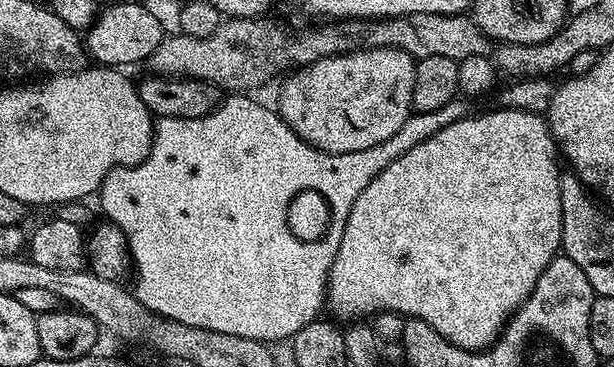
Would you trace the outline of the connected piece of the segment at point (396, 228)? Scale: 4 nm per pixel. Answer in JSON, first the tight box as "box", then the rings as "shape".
{"box":[327,107,563,351],"shape":[[[502,107],[502,108],[500,108],[500,109],[492,109],[492,110],[493,110],[493,111],[485,111],[485,112],[483,112],[483,113],[482,113],[482,115],[476,115],[476,113],[470,113],[470,114],[468,114],[468,115],[466,115],[466,116],[465,116],[465,118],[464,118],[464,119],[460,119],[460,120],[459,120],[459,121],[455,121],[455,122],[454,122],[454,123],[452,123],[452,124],[451,124],[451,125],[447,125],[447,129],[439,129],[439,133],[435,133],[435,135],[434,135],[434,136],[433,136],[433,137],[427,137],[427,139],[426,139],[426,140],[425,140],[425,141],[419,141],[419,145],[415,145],[415,146],[414,146],[414,147],[412,147],[412,148],[411,148],[411,149],[407,149],[407,153],[403,153],[403,154],[402,154],[402,155],[400,155],[400,156],[399,156],[399,157],[398,157],[398,158],[397,158],[397,159],[396,159],[396,160],[395,160],[395,161],[391,161],[391,165],[387,165],[387,166],[386,166],[386,167],[385,167],[385,168],[383,168],[383,169],[382,169],[382,171],[380,171],[380,173],[378,173],[378,174],[377,174],[377,176],[375,176],[375,178],[373,178],[373,180],[371,180],[371,181],[370,181],[370,183],[369,183],[369,184],[368,184],[368,185],[367,185],[367,189],[363,189],[363,193],[359,193],[359,197],[355,197],[355,205],[351,205],[351,213],[350,213],[350,214],[349,214],[349,216],[348,216],[348,217],[347,217],[347,225],[346,225],[346,226],[345,226],[345,228],[344,228],[344,229],[343,229],[343,237],[342,237],[342,238],[341,238],[341,244],[340,244],[340,245],[339,245],[339,249],[338,249],[338,250],[337,250],[337,256],[336,256],[336,257],[335,257],[335,261],[334,261],[334,262],[333,262],[333,264],[332,264],[332,265],[331,265],[331,269],[330,269],[330,270],[329,270],[329,289],[328,289],[328,292],[327,292],[327,307],[328,307],[328,310],[330,310],[330,309],[331,309],[331,310],[333,310],[333,311],[334,311],[334,313],[335,313],[335,314],[337,314],[337,315],[342,315],[342,317],[343,317],[343,318],[345,318],[345,321],[357,321],[357,320],[360,320],[360,319],[361,319],[361,318],[362,318],[362,317],[367,317],[367,316],[363,316],[363,315],[368,315],[368,317],[373,317],[373,316],[375,316],[375,315],[377,315],[377,313],[378,313],[378,312],[393,312],[393,313],[395,313],[395,314],[399,314],[399,315],[402,315],[402,316],[404,316],[404,317],[408,317],[408,318],[411,318],[411,319],[418,319],[418,320],[419,320],[419,321],[427,321],[427,325],[431,325],[431,329],[435,329],[435,333],[439,333],[439,337],[447,337],[447,341],[451,341],[451,345],[455,345],[455,346],[456,346],[456,347],[462,347],[462,348],[463,348],[463,349],[467,349],[467,350],[468,350],[468,351],[484,351],[484,350],[486,350],[486,348],[488,348],[488,347],[489,347],[489,346],[490,346],[490,345],[491,345],[491,344],[492,344],[492,343],[493,343],[493,342],[495,342],[495,341],[496,341],[496,339],[497,339],[497,336],[498,336],[498,335],[500,335],[500,333],[501,333],[501,330],[502,330],[502,329],[504,329],[504,327],[505,327],[505,324],[506,324],[506,323],[508,323],[508,322],[509,322],[509,316],[510,316],[510,315],[512,315],[512,314],[513,314],[513,312],[514,312],[514,311],[516,311],[516,310],[517,310],[517,308],[518,308],[518,307],[520,307],[520,306],[521,306],[521,303],[522,303],[522,301],[523,301],[523,300],[525,300],[525,299],[526,299],[526,297],[528,297],[528,295],[529,295],[529,294],[530,294],[530,293],[531,293],[531,289],[535,289],[535,281],[539,281],[539,277],[540,277],[540,276],[541,276],[541,274],[542,274],[542,273],[543,273],[543,269],[547,269],[547,265],[551,265],[551,261],[552,261],[552,260],[553,260],[553,259],[555,259],[555,258],[557,258],[557,256],[558,256],[558,254],[559,254],[559,252],[560,252],[560,251],[561,251],[561,176],[562,176],[562,174],[563,174],[563,171],[562,171],[562,168],[561,168],[561,169],[559,169],[559,168],[557,168],[557,159],[558,159],[558,163],[559,163],[559,148],[558,148],[558,146],[557,146],[557,141],[556,141],[556,139],[554,139],[554,137],[553,137],[553,133],[552,133],[552,131],[550,131],[550,129],[549,129],[549,124],[548,124],[548,122],[547,122],[547,119],[546,119],[546,116],[545,116],[545,115],[536,115],[536,114],[535,114],[535,113],[527,113],[527,112],[526,112],[526,111],[520,111],[520,110],[519,110],[519,109],[507,109],[507,108],[506,108],[506,107]]]}

